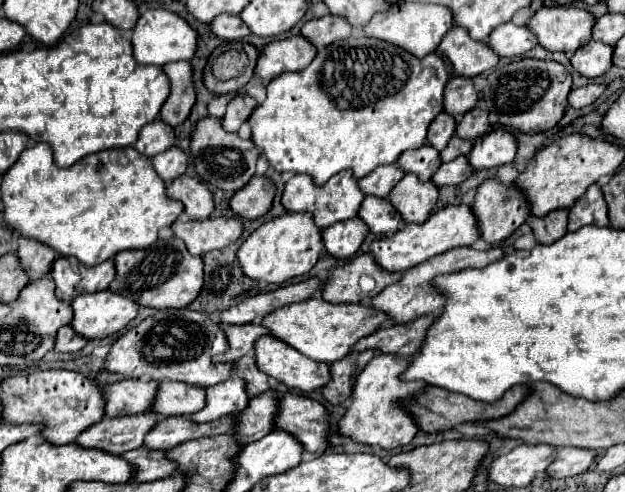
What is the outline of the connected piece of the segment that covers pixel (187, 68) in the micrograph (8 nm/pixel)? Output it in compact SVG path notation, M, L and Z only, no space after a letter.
M175 61L165 65L163 71L169 77L171 91L167 101L161 107L159 119L167 121L169 127L177 127L189 117L191 107L195 103L195 91L191 83L191 65L189 61Z

